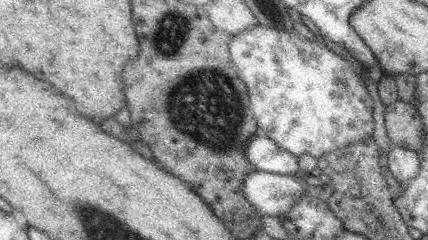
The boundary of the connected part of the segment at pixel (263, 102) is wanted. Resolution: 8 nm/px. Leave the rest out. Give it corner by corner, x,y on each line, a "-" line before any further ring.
253,24
253,28
233,35
227,44
227,51
239,79
245,84
251,115
259,130
294,157
309,154
318,159
347,143
371,137
373,101
355,75
351,64
326,46
317,44
315,40
305,40
295,30
283,32
277,28

